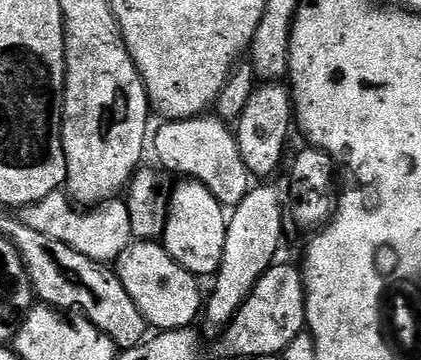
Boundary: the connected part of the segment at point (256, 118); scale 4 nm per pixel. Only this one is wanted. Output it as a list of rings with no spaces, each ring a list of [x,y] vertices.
[[[260,84],[255,87],[246,100],[246,108],[240,113],[234,126],[238,148],[242,160],[252,176],[272,174],[284,158],[284,145],[288,142],[288,133],[294,130],[294,107],[292,95],[287,85]]]

